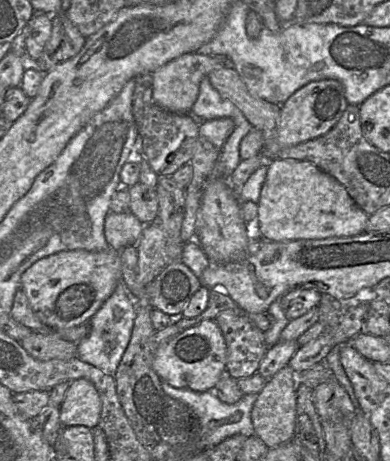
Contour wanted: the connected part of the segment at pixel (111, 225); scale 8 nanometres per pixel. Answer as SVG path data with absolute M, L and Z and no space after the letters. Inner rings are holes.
M131 212L106 215L104 234L110 248L120 251L129 245L136 245L139 241L144 224Z

